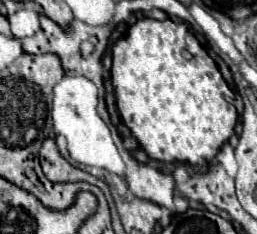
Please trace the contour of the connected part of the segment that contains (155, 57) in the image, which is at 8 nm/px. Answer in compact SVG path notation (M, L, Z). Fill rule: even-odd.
M144 18L132 24L112 48L112 88L122 122L152 160L200 166L210 162L218 154L220 146L234 134L238 116L234 92L220 76L214 60L188 32L184 22L174 22L170 18L162 22Z

